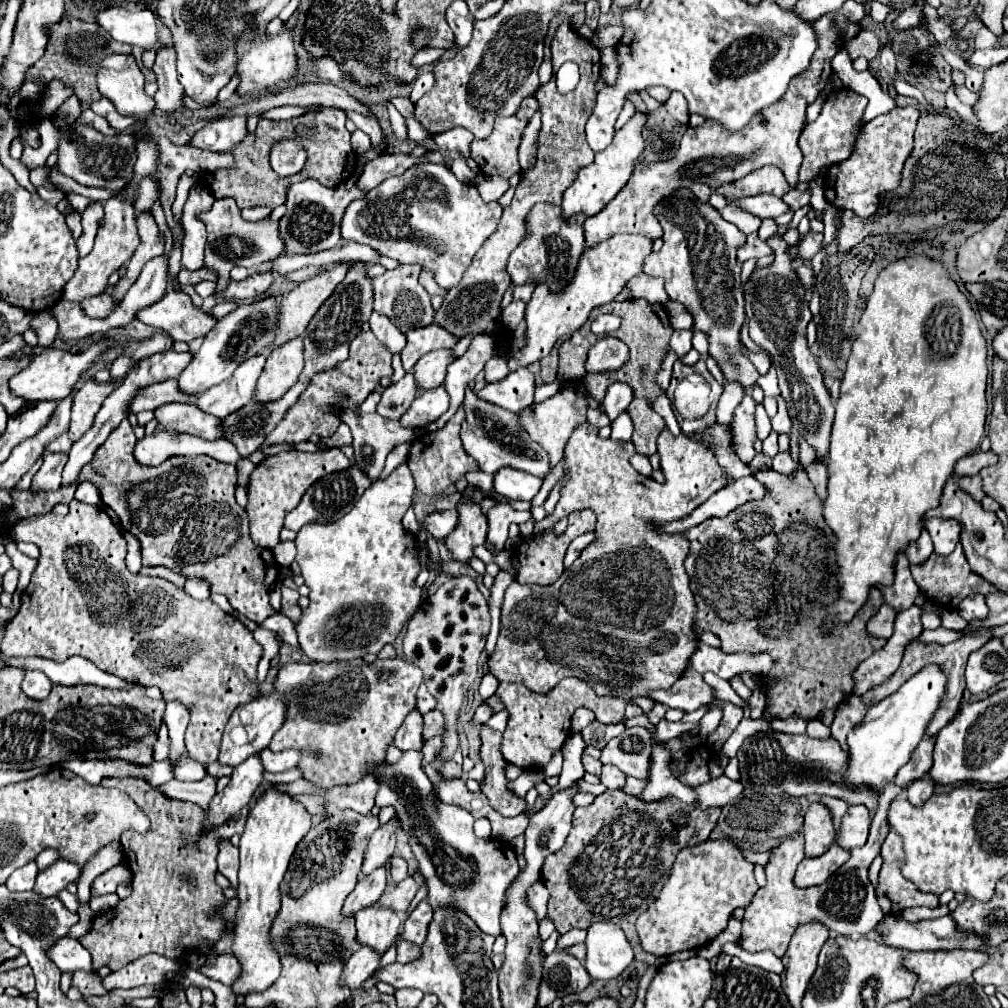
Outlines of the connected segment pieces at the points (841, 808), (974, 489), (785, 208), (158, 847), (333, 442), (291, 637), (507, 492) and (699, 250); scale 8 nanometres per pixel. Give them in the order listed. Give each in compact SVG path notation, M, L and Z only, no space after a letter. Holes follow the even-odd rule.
M822 796L819 798L819 801L822 802L825 806L828 806L832 814L834 826L836 830L838 830L841 826L842 817L844 814L846 814L850 805L841 799L829 796Z
M972 476L972 478L960 478L958 484L962 484L962 492L974 496L974 500L982 502L982 498L986 496L982 490L982 478L980 476Z
M758 194L746 200L732 200L732 202L760 218L778 218L784 212L790 212L790 206L782 198L770 196L770 194Z
M104 778L102 786L124 790L140 804L140 810L150 818L150 832L122 834L126 864L132 870L132 894L118 908L98 914L90 932L80 938L80 944L92 954L96 970L100 970L100 960L106 960L104 964L112 970L120 970L150 952L162 954L186 968L190 950L214 946L226 932L226 924L234 918L234 910L238 910L238 898L226 898L214 874L218 844L234 834L242 834L246 816L204 830L202 820L206 818L206 810L198 804L164 796L144 778ZM178 868L192 874L196 886L178 880ZM216 908L220 908L220 914L216 914Z
M340 424L340 428L334 432L332 438L322 438L326 448L340 448L342 444L350 444L350 428L346 424Z
M276 612L276 614L272 614L270 618L266 618L266 620L262 622L262 626L268 628L268 630L272 630L272 632L276 632L276 634L280 634L286 644L294 647L299 645L294 622L292 622L288 616Z
M502 468L500 472L494 474L494 492L504 498L530 502L540 490L540 486L542 486L540 478L530 476L528 472L522 472L522 470Z
M682 188L654 208L656 218L664 228L664 246L652 252L644 262L644 274L660 276L666 282L670 300L682 302L694 316L694 330L710 336L710 356L718 362L724 378L740 380L750 388L760 378L748 354L740 354L740 326L744 322L744 294L740 288L740 264L736 252L746 244L746 234L734 224L726 222L720 212L696 200L696 196Z

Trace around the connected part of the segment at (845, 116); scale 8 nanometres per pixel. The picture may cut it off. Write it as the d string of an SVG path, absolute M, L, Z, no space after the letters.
M850 88L836 90L826 98L818 120L808 122L800 136L800 150L804 154L804 162L800 168L800 182L806 182L806 180L812 180L814 176L818 176L822 166L838 164L850 156L850 146L856 138L856 126L862 118L866 104L868 104L866 96L856 94Z

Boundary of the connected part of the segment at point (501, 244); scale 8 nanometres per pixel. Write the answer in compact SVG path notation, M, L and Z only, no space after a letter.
M562 24L560 30L556 32L554 40L552 40L552 66L554 66L554 74L556 70L568 62L568 60L574 60L578 66L580 66L580 84L576 86L576 90L572 90L570 94L560 94L556 90L556 78L552 76L550 82L542 84L538 90L536 90L536 98L540 102L540 108L542 108L542 126L540 126L540 132L538 132L538 154L536 154L536 164L532 168L528 168L526 172L520 174L520 182L516 186L516 194L514 194L514 200L508 208L504 208L504 214L502 214L502 220L498 224L498 230L484 242L484 246L476 252L472 264L468 266L462 282L454 288L450 288L450 292L446 294L446 300L444 300L444 306L436 312L436 324L444 326L446 330L450 330L452 334L456 336L466 336L466 334L492 334L492 336L498 336L498 338L504 338L504 330L502 330L502 324L500 324L500 300L504 296L504 292L510 288L510 274L506 272L506 260L510 256L510 252L526 238L526 216L530 212L530 208L538 202L550 202L550 204L556 204L560 206L562 204L562 194L564 190L570 186L572 178L574 178L574 168L580 168L580 166L587 166L594 160L594 152L592 148L586 144L586 132L584 132L584 126L586 126L586 120L590 118L592 114L592 108L596 104L596 82L600 78L600 52L598 48L594 48L586 38L582 38L570 24Z

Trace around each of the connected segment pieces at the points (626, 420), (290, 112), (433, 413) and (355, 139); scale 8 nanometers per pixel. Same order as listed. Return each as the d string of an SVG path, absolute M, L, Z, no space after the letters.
M622 412L610 426L612 426L612 438L614 440L628 442L632 438L632 420L626 412Z
M280 106L280 108L272 108L264 114L260 114L260 120L270 118L270 120L290 120L296 118L300 114L306 114L308 110L316 110L316 108L298 108L298 106Z
M442 384L440 388L432 388L430 392L422 392L412 406L408 408L406 414L402 414L400 422L410 428L424 428L430 422L438 420L450 406L450 394L446 386Z
M357 129L351 134L352 149L357 154L363 154L369 149L369 136Z

